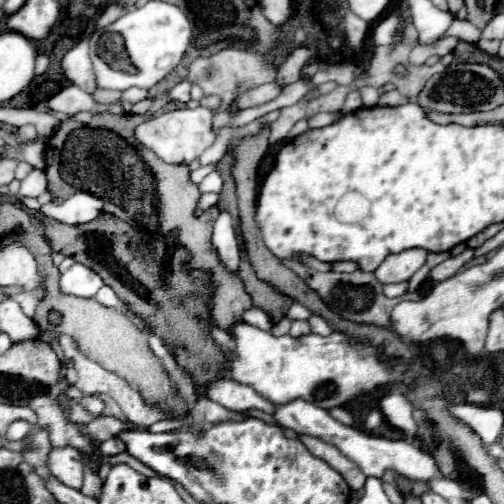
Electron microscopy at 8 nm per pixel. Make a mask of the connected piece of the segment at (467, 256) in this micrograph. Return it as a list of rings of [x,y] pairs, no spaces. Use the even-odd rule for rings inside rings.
[[[467,248],[467,250],[461,252],[459,256],[449,256],[445,262],[437,264],[435,268],[431,268],[429,280],[433,280],[433,282],[443,282],[443,280],[451,278],[451,276],[453,276],[455,272],[459,272],[471,258],[473,258],[473,250],[471,250],[471,248]]]

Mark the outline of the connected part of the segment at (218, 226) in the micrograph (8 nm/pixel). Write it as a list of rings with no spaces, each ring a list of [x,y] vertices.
[[[221,212],[219,218],[215,220],[213,246],[219,254],[219,258],[223,260],[223,264],[227,266],[227,270],[237,272],[237,268],[239,268],[239,244],[237,244],[237,236],[235,236],[229,212]]]

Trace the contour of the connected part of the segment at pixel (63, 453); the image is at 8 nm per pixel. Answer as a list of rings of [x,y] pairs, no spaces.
[[[51,448],[47,458],[47,468],[53,478],[57,478],[61,484],[81,490],[83,486],[83,460],[81,452],[77,448]]]

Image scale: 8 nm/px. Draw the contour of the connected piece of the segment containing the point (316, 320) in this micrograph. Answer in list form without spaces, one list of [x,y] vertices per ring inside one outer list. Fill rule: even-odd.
[[[313,314],[313,316],[309,318],[309,324],[311,324],[311,332],[313,332],[313,334],[327,336],[327,334],[333,332],[331,324],[329,324],[327,320],[323,320],[323,316],[319,316],[319,314]]]

